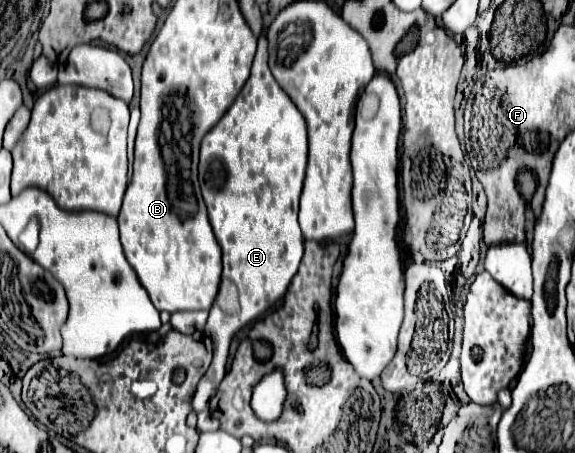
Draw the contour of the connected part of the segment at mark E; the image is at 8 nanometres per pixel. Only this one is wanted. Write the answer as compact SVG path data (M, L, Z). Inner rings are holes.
M260 35L258 37L258 51L256 51L256 57L254 57L254 63L252 63L252 73L246 81L246 85L242 87L242 91L238 93L236 101L230 105L230 109L226 111L226 115L216 123L216 127L212 131L206 133L206 137L202 139L202 147L200 147L200 187L202 187L202 197L206 201L206 207L208 207L208 217L210 217L210 225L214 229L214 235L222 247L222 263L224 263L224 271L222 271L222 277L230 279L236 287L238 287L238 297L240 297L240 311L238 313L216 313L216 305L214 309L210 309L210 315L208 315L208 321L206 321L206 335L212 339L214 343L214 361L208 369L208 373L200 379L198 387L196 387L196 393L194 393L194 399L192 399L192 405L194 405L194 411L204 411L208 409L208 401L210 397L216 393L224 373L226 373L226 359L228 359L228 347L230 347L230 341L232 337L248 323L256 321L258 317L262 317L280 297L284 297L292 277L296 275L298 271L298 263L302 259L302 253L304 253L304 237L302 237L302 231L298 227L298 199L302 193L302 183L304 183L304 173L306 173L306 159L308 159L308 139L306 139L306 121L302 117L302 113L298 111L298 107L292 103L292 99L280 89L280 85L276 83L276 79L272 77L270 73L270 67L268 67L268 39L266 35Z

